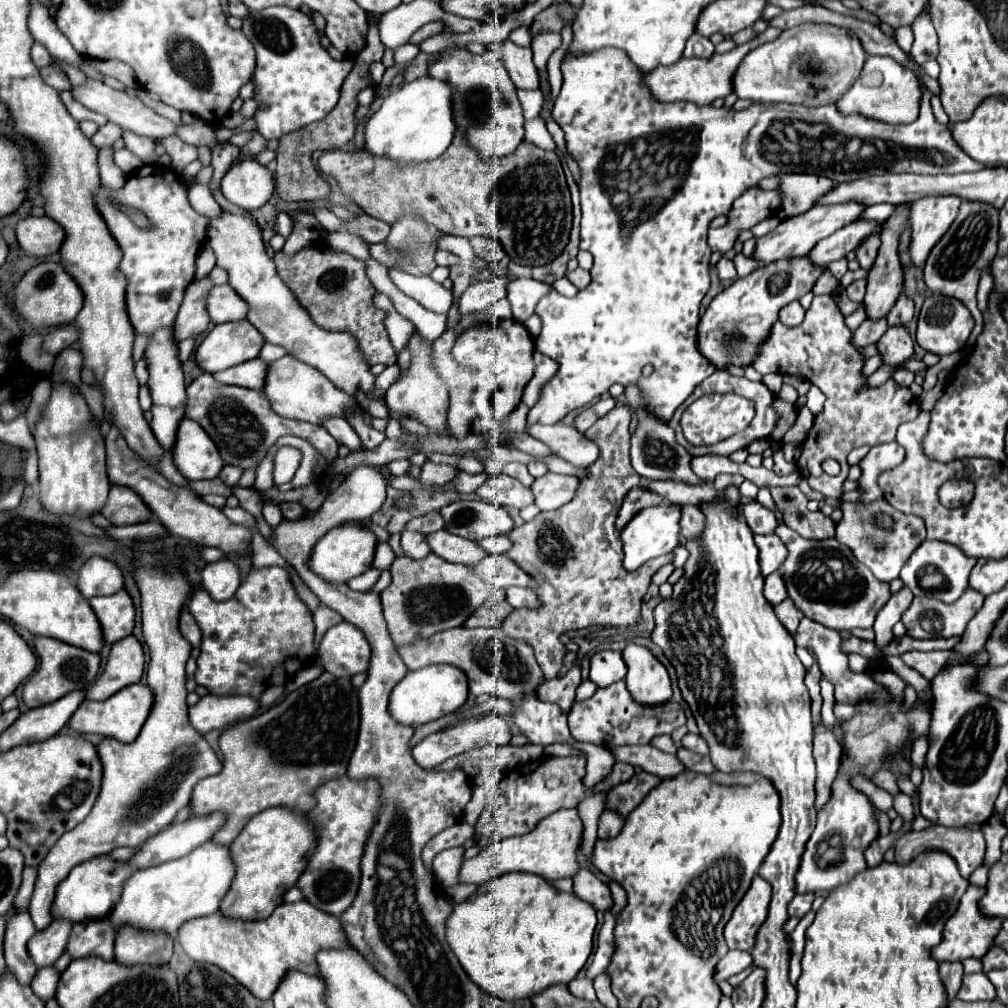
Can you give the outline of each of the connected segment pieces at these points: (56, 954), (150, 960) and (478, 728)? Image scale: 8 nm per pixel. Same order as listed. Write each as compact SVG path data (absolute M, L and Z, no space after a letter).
M53 921L47 929L37 931L27 943L27 951L33 965L39 969L53 965L65 951L69 933L71 933L69 921Z
M123 927L115 939L115 961L125 967L165 965L173 955L173 939L165 933L147 933Z
M497 713L493 715L485 715L481 719L473 719L473 721L465 721L463 725L457 725L457 727L447 727L443 731L437 731L433 735L427 735L415 749L413 749L413 759L417 761L417 765L425 767L425 769L431 769L431 767L437 767L441 765L443 761L447 761L449 757L455 757L455 755L461 755L469 749L475 749L475 747L483 747L487 745L489 741L495 741L497 739L497 745L505 745L509 739L511 739L511 731L509 731L509 725L505 719L501 719Z

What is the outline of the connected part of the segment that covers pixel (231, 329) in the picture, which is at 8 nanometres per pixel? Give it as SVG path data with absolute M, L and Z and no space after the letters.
M249 321L215 325L197 347L195 361L203 371L217 373L259 355L263 341Z

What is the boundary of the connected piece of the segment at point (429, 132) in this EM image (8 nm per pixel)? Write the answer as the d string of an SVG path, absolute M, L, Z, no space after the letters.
M421 77L401 85L365 123L365 151L389 157L399 165L417 165L437 159L451 145L455 123L451 115L451 87L433 77Z

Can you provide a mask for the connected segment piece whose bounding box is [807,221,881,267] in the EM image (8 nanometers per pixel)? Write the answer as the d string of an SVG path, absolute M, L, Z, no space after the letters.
M857 221L857 223L851 223L849 227L841 227L841 231L835 231L833 235L821 239L821 243L817 243L817 247L813 247L813 251L809 251L807 259L815 267L827 267L827 263L831 263L835 259L843 259L867 235L877 233L879 227L881 227L881 223L875 223L875 221Z

